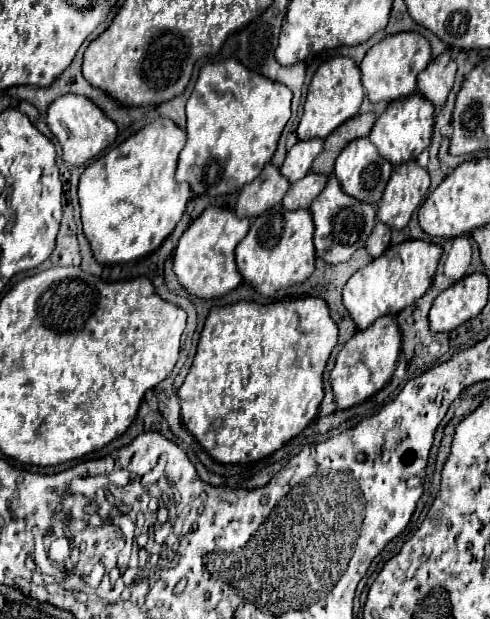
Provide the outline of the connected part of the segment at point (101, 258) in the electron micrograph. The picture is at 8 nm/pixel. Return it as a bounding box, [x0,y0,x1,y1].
[78,119,192,265]

